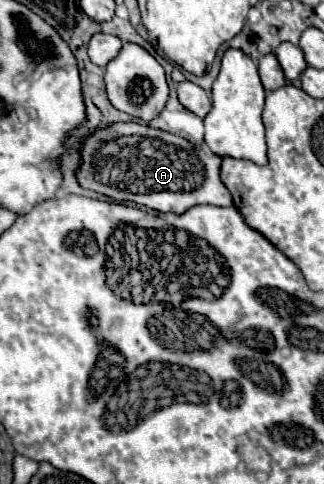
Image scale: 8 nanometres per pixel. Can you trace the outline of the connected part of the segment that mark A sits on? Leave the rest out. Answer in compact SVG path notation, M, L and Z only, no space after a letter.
M124 122L102 128L84 142L78 182L118 202L136 202L158 212L184 214L198 204L232 206L232 196L220 180L220 164L220 156L208 156L202 148L180 136Z

